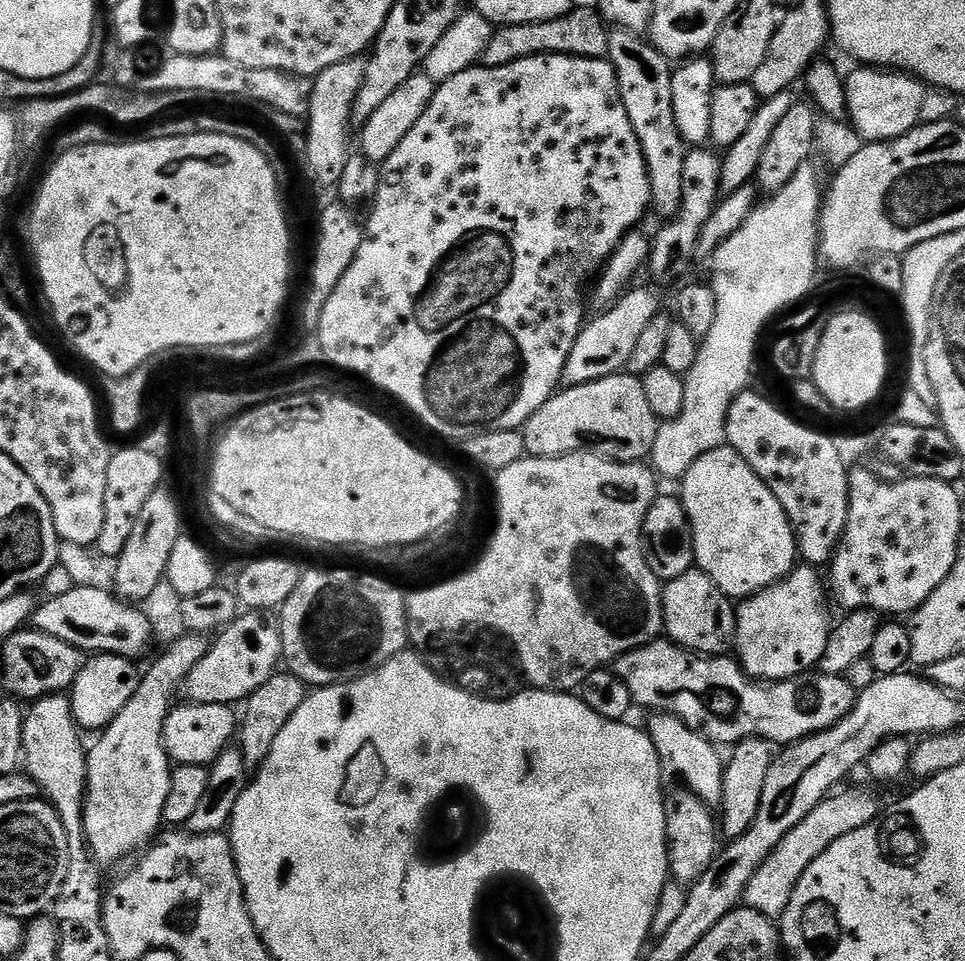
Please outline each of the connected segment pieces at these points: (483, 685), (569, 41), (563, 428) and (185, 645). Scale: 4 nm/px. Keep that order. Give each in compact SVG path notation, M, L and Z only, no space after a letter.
M468 620L468 624L456 628L440 628L440 632L428 632L428 636L413 635L410 644L437 676L454 682L472 696L503 700L517 695L522 688L520 680L522 684L530 678L516 640L508 632L500 632L500 628L492 628L492 624L480 624L480 620Z
M576 6L562 18L533 24L505 24L497 27L486 46L482 64L486 68L497 68L522 58L554 55L599 60L607 57L609 35L609 25L595 7L580 8L580 6Z
M617 374L598 382L586 382L582 386L557 391L541 408L534 410L534 414L530 414L522 431L524 450L528 456L565 456L571 452L593 452L595 456L604 456L608 460L640 462L652 455L657 427L658 421L654 410L650 410L643 379Z
M185 634L171 641L165 647L168 649L148 669L143 669L134 698L130 698L130 702L122 706L118 718L111 720L108 727L97 735L100 737L97 738L96 745L87 749L88 793L84 799L84 833L88 839L88 850L97 864L107 866L116 864L127 856L135 857L157 839L164 824L166 794L170 794L170 778L174 767L164 744L166 718L174 707L172 699L176 692L178 696L178 689L183 685L184 679L190 670L194 670L194 666L198 666L198 662L202 662L202 658L206 658L209 647L209 637L204 634Z

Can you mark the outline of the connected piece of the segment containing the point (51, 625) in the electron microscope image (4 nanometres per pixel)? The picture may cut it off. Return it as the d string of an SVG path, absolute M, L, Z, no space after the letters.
M68 586L65 592L52 596L48 601L41 603L36 611L32 613L31 627L42 634L50 634L50 638L62 638L62 642L70 642L79 652L85 654L107 654L110 656L127 656L137 658L154 641L154 633L146 614L140 611L139 607L125 602L119 596L108 592L99 586L77 587Z

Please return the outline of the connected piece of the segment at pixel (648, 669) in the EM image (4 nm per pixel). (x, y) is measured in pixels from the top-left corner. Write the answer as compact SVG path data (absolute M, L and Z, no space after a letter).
M657 638L650 641L648 644L642 645L640 648L635 648L630 650L626 654L622 654L614 661L614 670L618 674L618 678L622 678L622 682L626 682L626 687L630 690L632 695L633 705L639 706L640 704L644 708L652 708L653 713L657 712L668 712L671 716L678 717L686 726L690 726L690 730L695 732L700 732L705 736L711 744L717 746L723 746L723 744L728 744L727 746L735 746L740 743L741 740L767 740L769 745L777 746L787 746L790 744L797 744L799 740L806 739L807 736L813 736L819 732L824 732L828 728L832 728L839 720L844 720L846 714L850 714L850 710L856 705L856 698L858 695L857 689L850 686L850 682L844 676L831 676L825 672L819 670L813 670L811 672L804 672L801 676L795 676L789 680L778 680L775 682L761 682L758 680L753 680L751 676L744 673L743 668L740 667L739 663L735 659L728 660L727 655L723 656L713 656L711 658L705 658L695 652L686 652L679 644L672 643L671 640L667 638Z

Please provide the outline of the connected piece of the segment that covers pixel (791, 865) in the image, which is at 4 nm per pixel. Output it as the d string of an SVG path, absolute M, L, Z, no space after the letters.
M839 792L829 794L822 802L818 802L818 806L814 806L814 810L810 810L810 814L806 814L806 818L802 818L802 822L798 822L798 826L794 826L794 830L790 830L782 842L778 842L778 846L774 846L770 858L758 866L758 874L750 878L750 886L746 886L744 891L743 903L747 907L758 910L758 914L770 921L779 921L786 906L790 906L790 894L794 894L794 886L798 886L802 874L810 870L810 862L814 862L818 854L830 850L831 844L838 842L838 838L850 834L850 830L858 830L874 822L880 815L882 804L870 793Z

